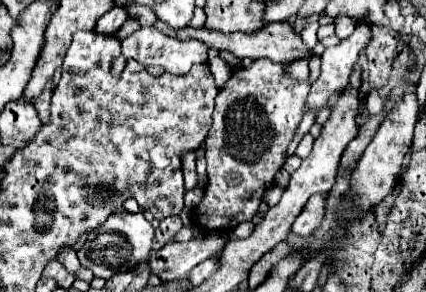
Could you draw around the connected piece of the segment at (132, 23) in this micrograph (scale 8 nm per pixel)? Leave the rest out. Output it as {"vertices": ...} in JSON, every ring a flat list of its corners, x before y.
{"vertices":[[128,17,126,19,126,23,120,27,120,31,116,31,114,35,110,35,110,37,114,37,114,39,124,39,124,37,128,37,128,35,132,35,134,31,138,31,142,25,140,25,140,21,136,19,136,17]]}

